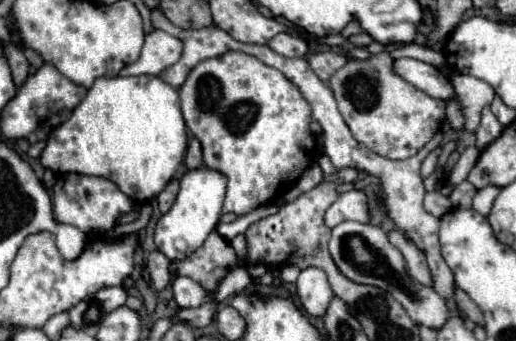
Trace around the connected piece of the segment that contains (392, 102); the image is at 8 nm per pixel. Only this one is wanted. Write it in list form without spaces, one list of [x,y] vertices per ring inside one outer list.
[[[387,51],[365,61],[347,61],[331,79],[329,87],[353,137],[387,159],[407,159],[415,155],[445,121],[445,103],[419,91],[393,71]]]

